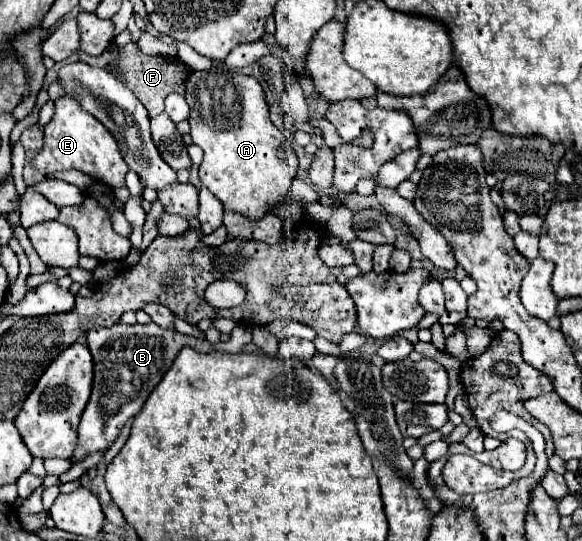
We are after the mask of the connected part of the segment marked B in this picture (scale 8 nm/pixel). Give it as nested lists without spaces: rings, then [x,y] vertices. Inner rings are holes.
[[[116,323],[114,327],[96,327],[86,333],[88,349],[94,359],[94,383],[92,395],[84,409],[80,427],[78,427],[78,443],[72,455],[72,463],[84,461],[88,455],[96,451],[106,451],[118,439],[122,427],[128,419],[132,419],[144,405],[150,391],[158,385],[164,373],[170,369],[172,361],[176,359],[178,351],[186,345],[194,347],[196,351],[226,351],[226,353],[240,353],[246,343],[252,341],[250,329],[244,325],[236,325],[228,343],[212,345],[206,339],[198,339],[192,335],[182,335],[174,329],[158,327],[156,323],[148,325],[126,325]]]

